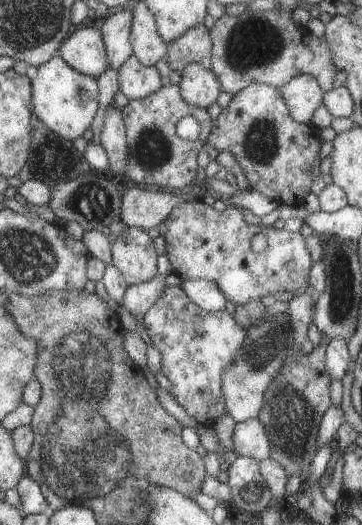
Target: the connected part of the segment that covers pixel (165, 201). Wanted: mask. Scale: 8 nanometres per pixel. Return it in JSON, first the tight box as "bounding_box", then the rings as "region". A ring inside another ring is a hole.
{"bounding_box":[120,188,184,228],"region":[[[131,188],[122,193],[120,219],[127,227],[153,228],[166,220],[175,206],[184,200],[183,193]]]}

